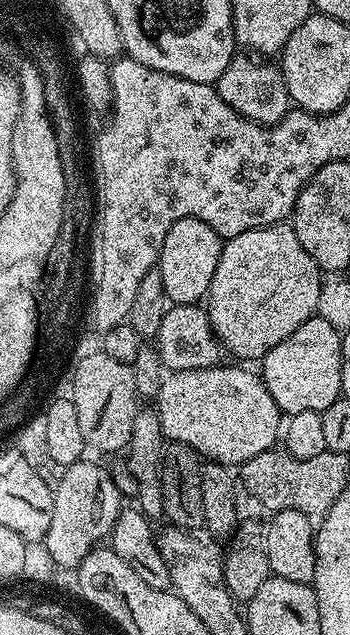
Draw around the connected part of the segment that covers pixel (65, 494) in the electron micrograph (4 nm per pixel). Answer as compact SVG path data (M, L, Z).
M82 459L66 466L62 470L62 477L58 485L54 486L53 494L53 511L51 517L51 527L43 542L45 551L50 554L56 566L60 568L70 567L75 569L80 565L90 550L92 550L104 536L105 538L112 532L115 519L123 508L123 495L117 486L116 478L103 469L99 464L89 461L90 459Z

